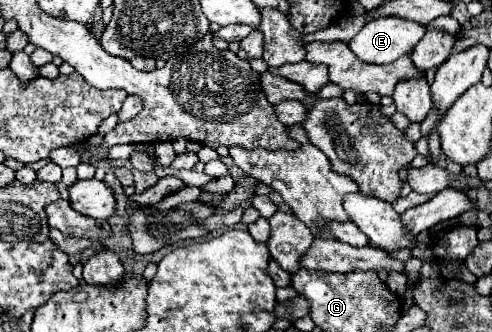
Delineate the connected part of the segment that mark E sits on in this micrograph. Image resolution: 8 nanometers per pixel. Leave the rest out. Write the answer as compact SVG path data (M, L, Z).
M380 16L370 20L350 42L350 50L364 62L388 64L410 54L426 34L426 26L398 16Z

